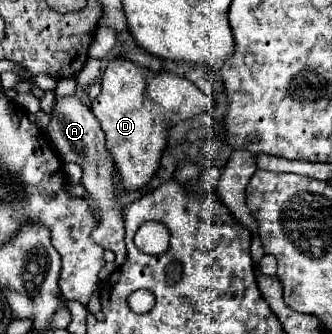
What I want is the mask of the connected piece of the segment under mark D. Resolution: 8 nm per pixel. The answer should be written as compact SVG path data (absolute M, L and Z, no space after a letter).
M115 58L109 62L101 80L101 94L93 100L93 114L105 132L105 146L113 156L115 170L121 178L123 192L135 192L149 184L149 180L159 170L159 160L165 148L169 128L181 120L191 120L193 116L211 114L215 108L215 98L201 92L193 82L179 78L171 72L159 74L143 70L125 58Z

